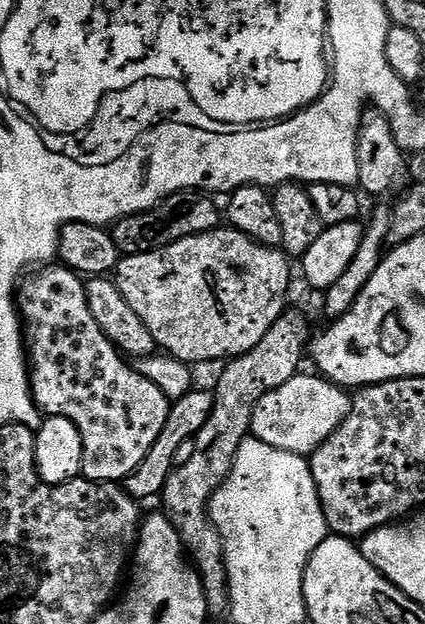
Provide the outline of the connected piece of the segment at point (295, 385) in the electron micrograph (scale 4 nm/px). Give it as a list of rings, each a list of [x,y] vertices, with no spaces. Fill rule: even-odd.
[[[297,373],[287,380],[287,384],[267,392],[267,396],[255,404],[255,412],[251,416],[251,434],[263,440],[263,444],[271,444],[271,448],[312,456],[343,424],[351,409],[351,398],[337,383],[316,373],[305,373]]]

